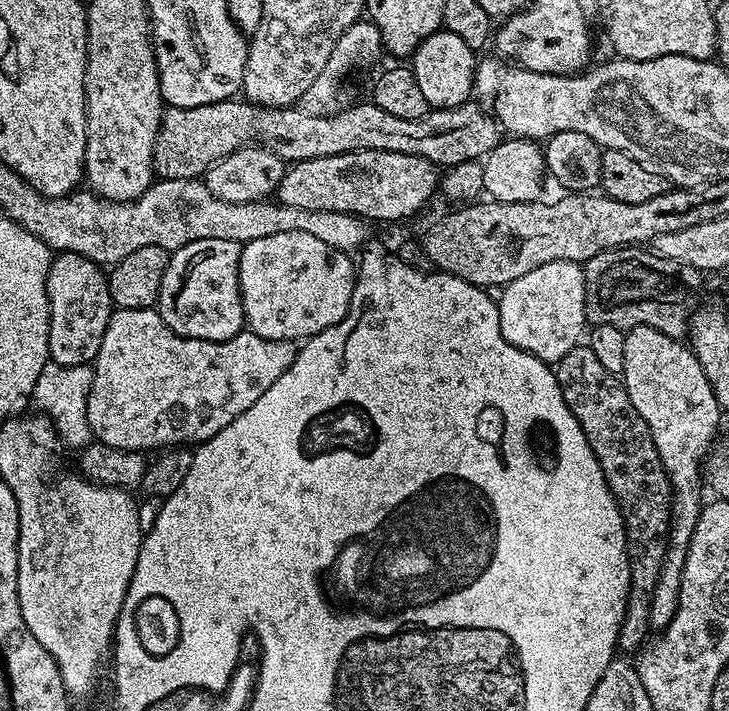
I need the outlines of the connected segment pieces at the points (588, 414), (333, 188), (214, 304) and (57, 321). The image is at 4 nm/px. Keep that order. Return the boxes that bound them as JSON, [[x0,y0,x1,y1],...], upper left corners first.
[[554,346,672,654],[274,150,438,220],[158,238,245,340],[46,252,114,367]]

